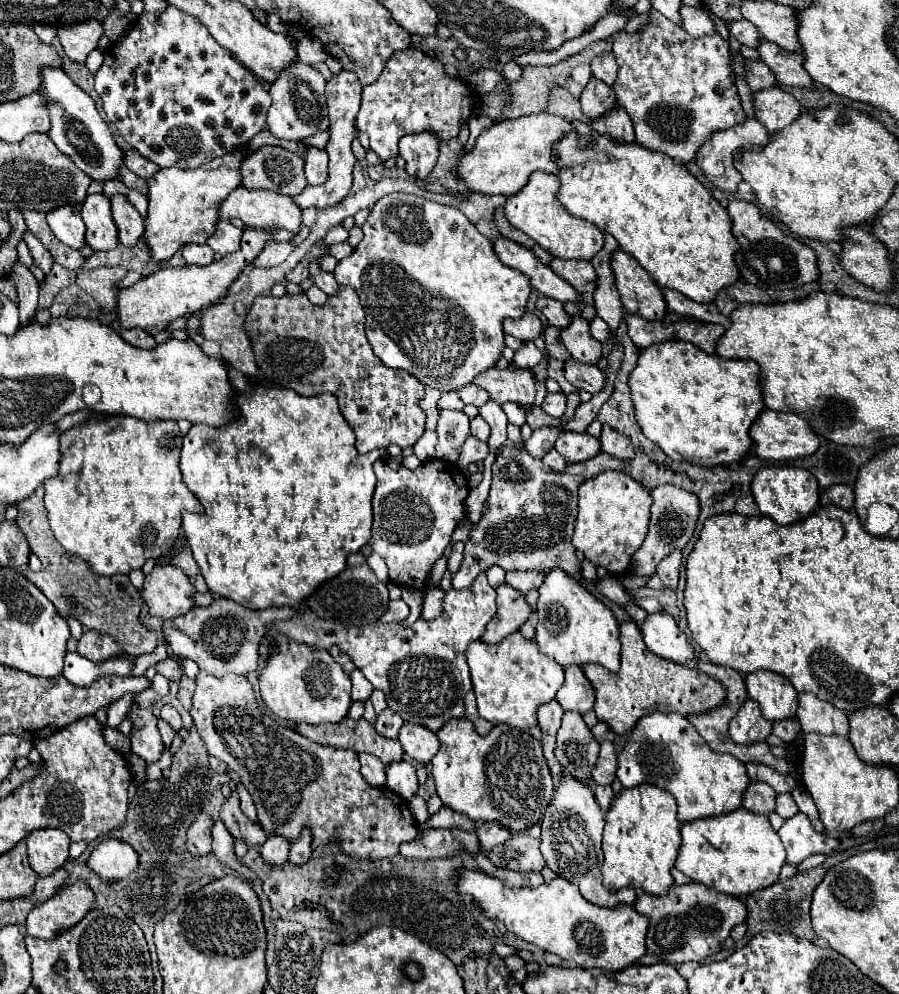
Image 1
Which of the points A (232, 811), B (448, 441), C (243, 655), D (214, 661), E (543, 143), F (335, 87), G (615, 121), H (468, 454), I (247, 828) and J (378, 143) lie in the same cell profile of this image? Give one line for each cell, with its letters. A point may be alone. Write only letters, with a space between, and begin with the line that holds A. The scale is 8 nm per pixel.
A I
B
C D
E
F
G
H
J

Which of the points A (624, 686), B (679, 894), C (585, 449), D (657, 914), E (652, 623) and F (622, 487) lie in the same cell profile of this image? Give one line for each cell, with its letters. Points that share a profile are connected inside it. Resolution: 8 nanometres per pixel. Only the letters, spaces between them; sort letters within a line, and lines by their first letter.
A
B D
C
E
F

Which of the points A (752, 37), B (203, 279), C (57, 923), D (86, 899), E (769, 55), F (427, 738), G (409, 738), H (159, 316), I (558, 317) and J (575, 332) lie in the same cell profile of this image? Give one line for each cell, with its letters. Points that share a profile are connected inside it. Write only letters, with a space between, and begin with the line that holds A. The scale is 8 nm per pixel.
A
B H
C D
E
F G
I
J

